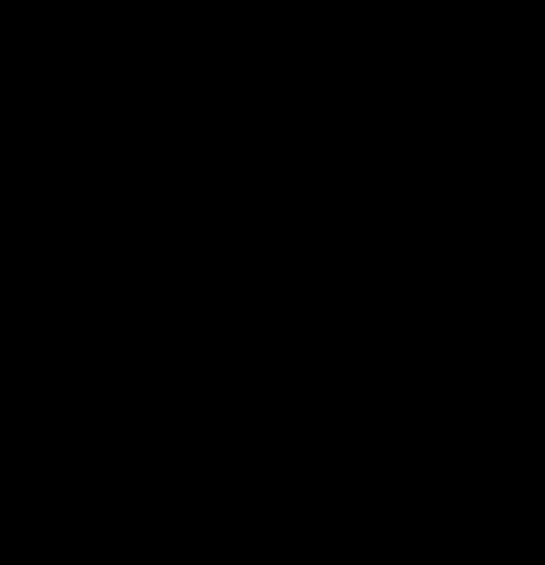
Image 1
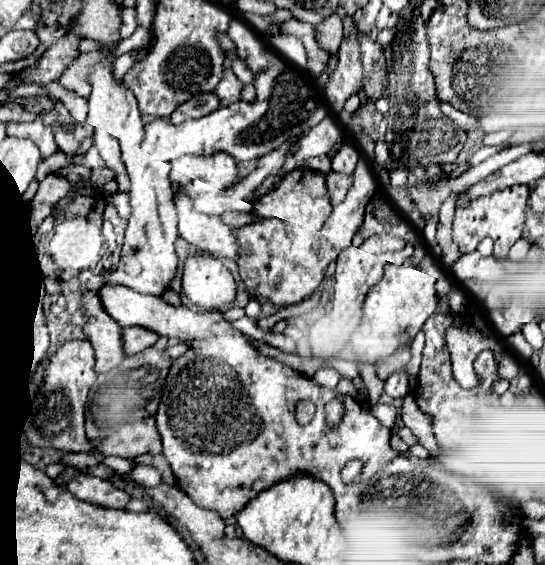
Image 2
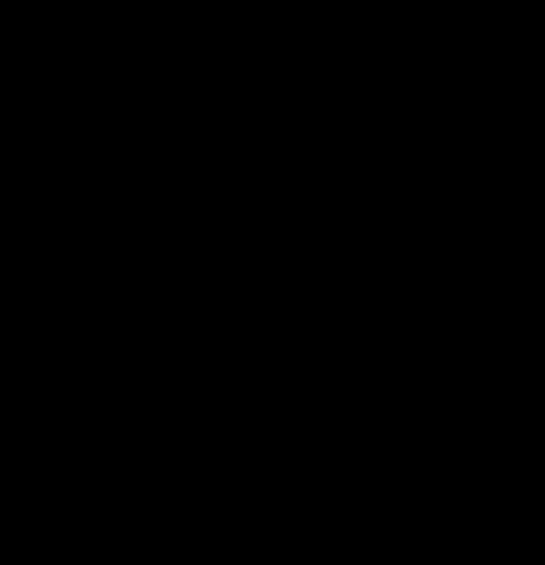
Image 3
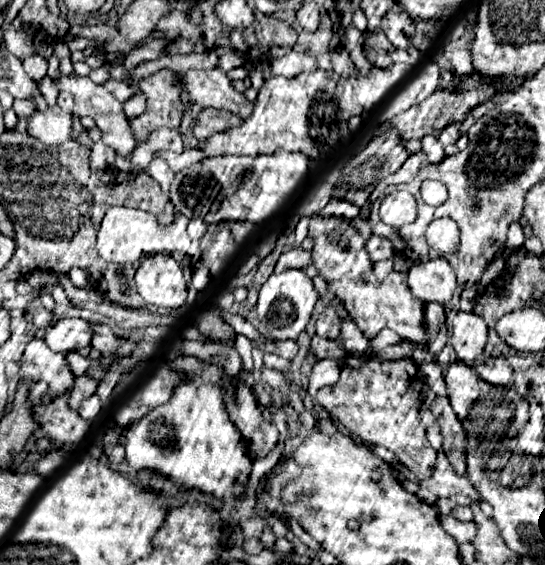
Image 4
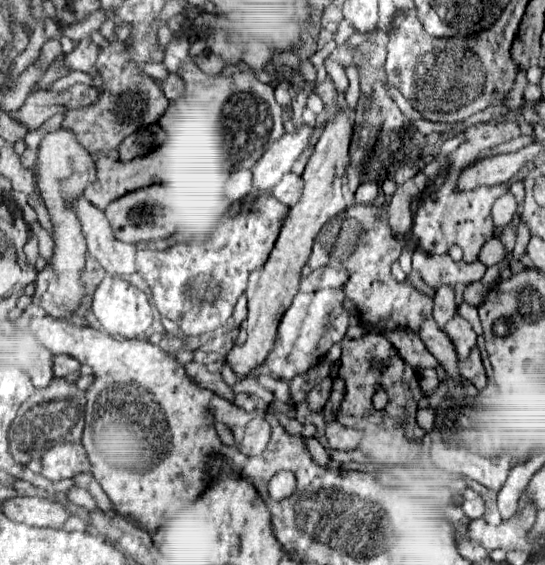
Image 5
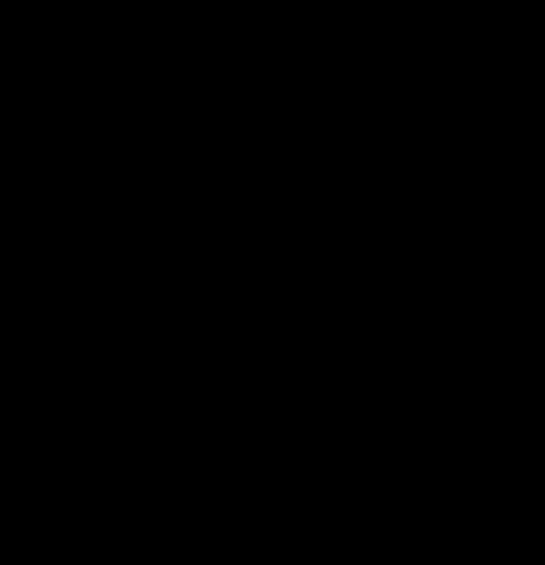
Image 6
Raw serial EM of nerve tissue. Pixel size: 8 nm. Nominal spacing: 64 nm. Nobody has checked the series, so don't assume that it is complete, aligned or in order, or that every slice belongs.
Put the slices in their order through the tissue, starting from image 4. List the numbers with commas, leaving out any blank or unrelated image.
4, 5, 2

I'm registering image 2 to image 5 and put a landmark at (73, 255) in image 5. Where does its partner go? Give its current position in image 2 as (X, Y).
(158, 228)

